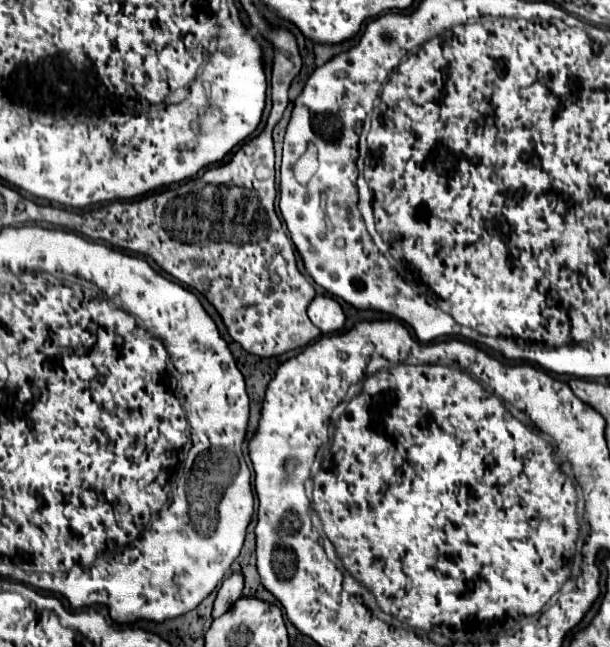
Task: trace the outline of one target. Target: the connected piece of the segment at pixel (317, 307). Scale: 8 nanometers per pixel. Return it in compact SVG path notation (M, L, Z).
M316 296L316 300L308 308L308 316L324 334L340 332L346 324L346 314L342 306L330 296Z

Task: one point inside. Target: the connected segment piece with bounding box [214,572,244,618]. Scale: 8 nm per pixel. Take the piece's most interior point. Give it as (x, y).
(231, 590)

